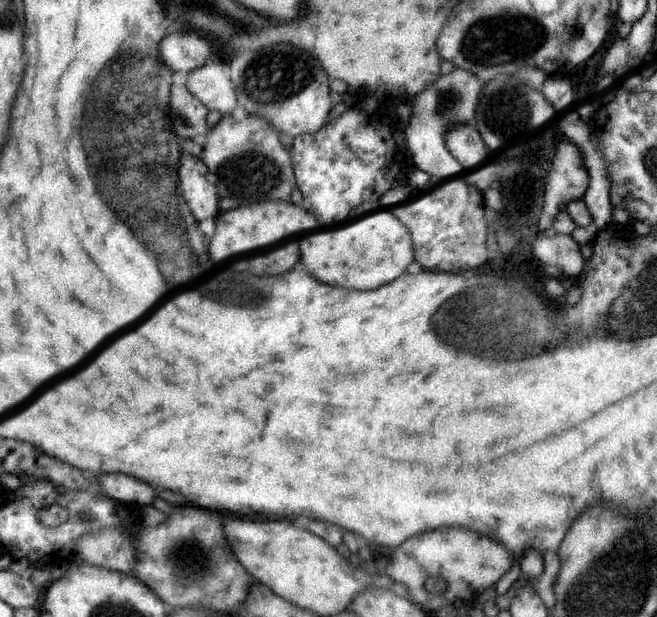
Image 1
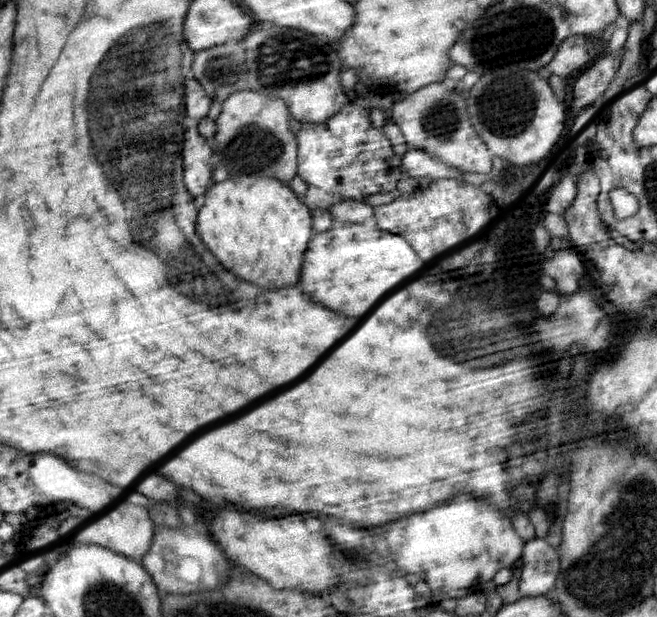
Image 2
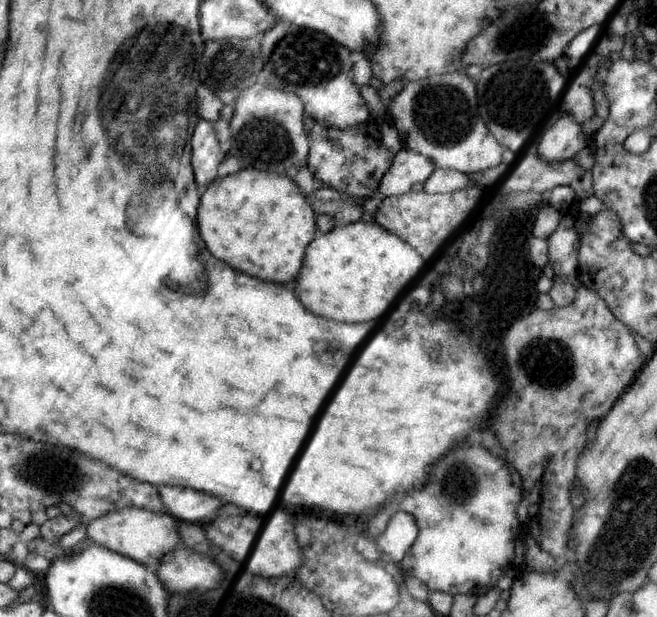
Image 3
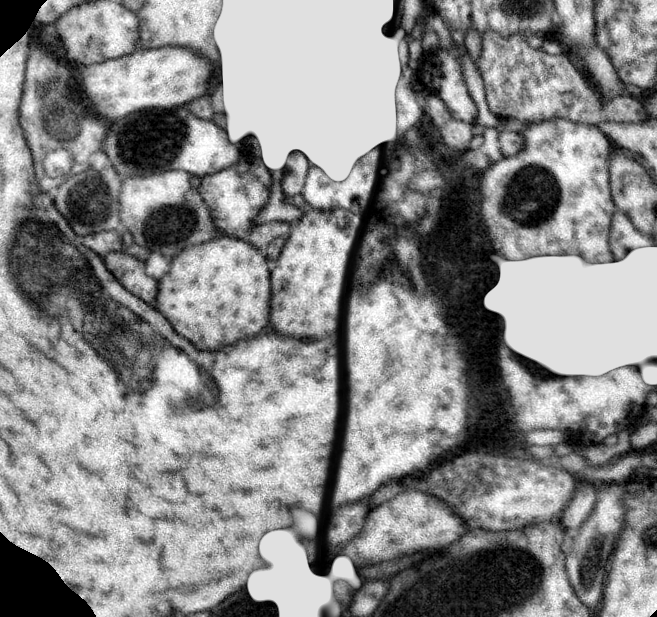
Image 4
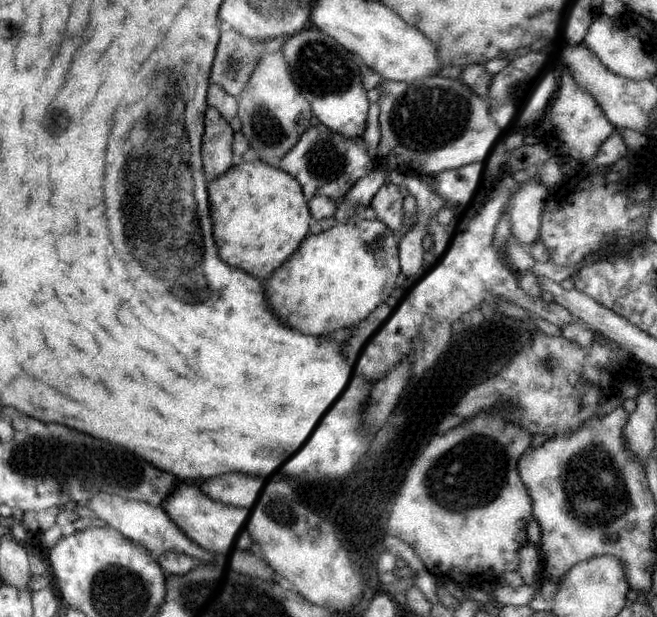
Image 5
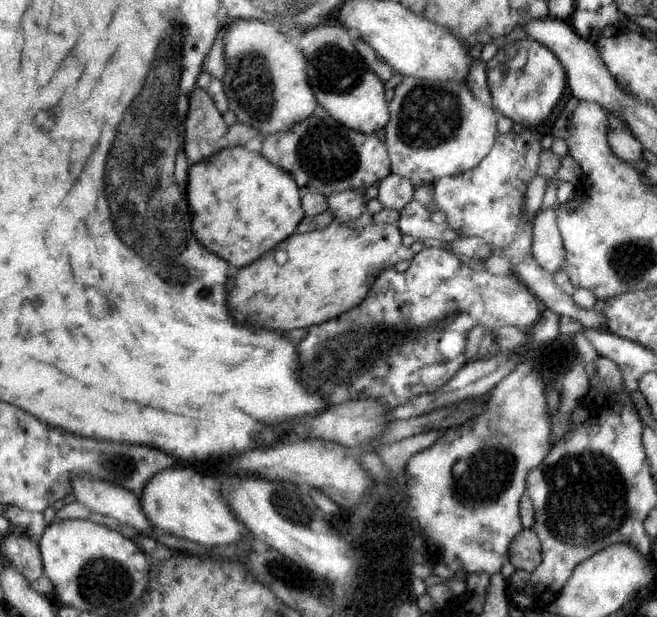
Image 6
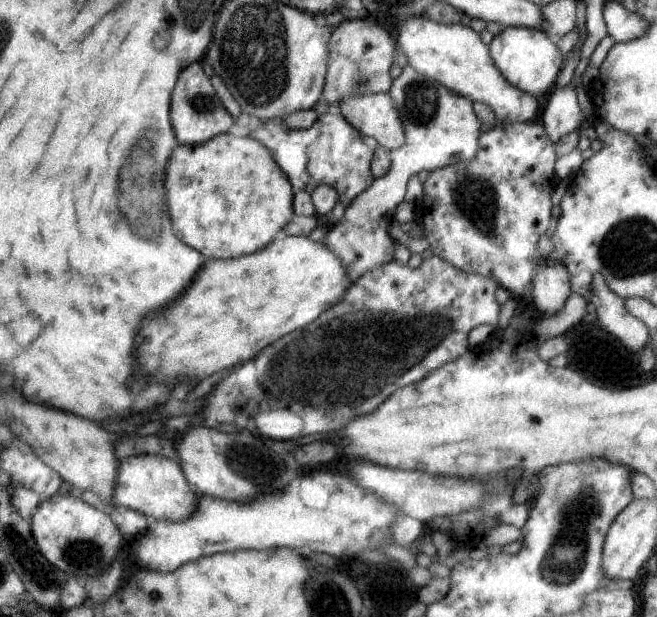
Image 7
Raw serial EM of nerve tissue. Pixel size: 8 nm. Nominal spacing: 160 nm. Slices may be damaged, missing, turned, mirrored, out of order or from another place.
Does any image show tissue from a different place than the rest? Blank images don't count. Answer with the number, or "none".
none

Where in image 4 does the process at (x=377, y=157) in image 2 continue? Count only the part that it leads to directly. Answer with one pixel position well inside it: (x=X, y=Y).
(x=237, y=196)

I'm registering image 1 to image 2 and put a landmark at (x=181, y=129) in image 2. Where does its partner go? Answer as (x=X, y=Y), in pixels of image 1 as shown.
(x=184, y=143)

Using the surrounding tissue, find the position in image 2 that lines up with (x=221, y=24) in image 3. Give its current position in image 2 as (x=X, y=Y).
(x=218, y=23)

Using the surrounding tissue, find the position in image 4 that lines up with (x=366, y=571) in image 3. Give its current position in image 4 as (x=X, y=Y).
(x=538, y=472)

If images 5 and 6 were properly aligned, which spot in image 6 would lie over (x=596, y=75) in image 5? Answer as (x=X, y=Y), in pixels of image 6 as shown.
(x=601, y=80)

